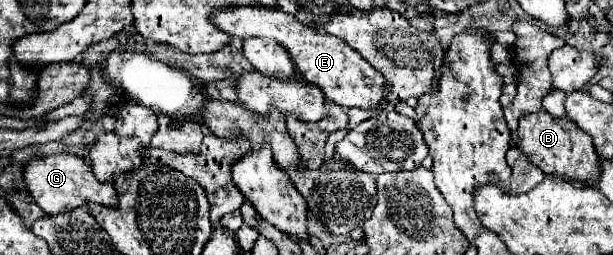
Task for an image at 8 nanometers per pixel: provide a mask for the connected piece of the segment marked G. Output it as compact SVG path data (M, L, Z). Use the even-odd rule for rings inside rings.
M51 154L41 158L31 158L23 166L23 182L33 200L43 208L45 214L57 214L85 206L85 202L99 202L105 206L117 206L117 196L113 184L99 184L91 172L91 164L75 154Z

